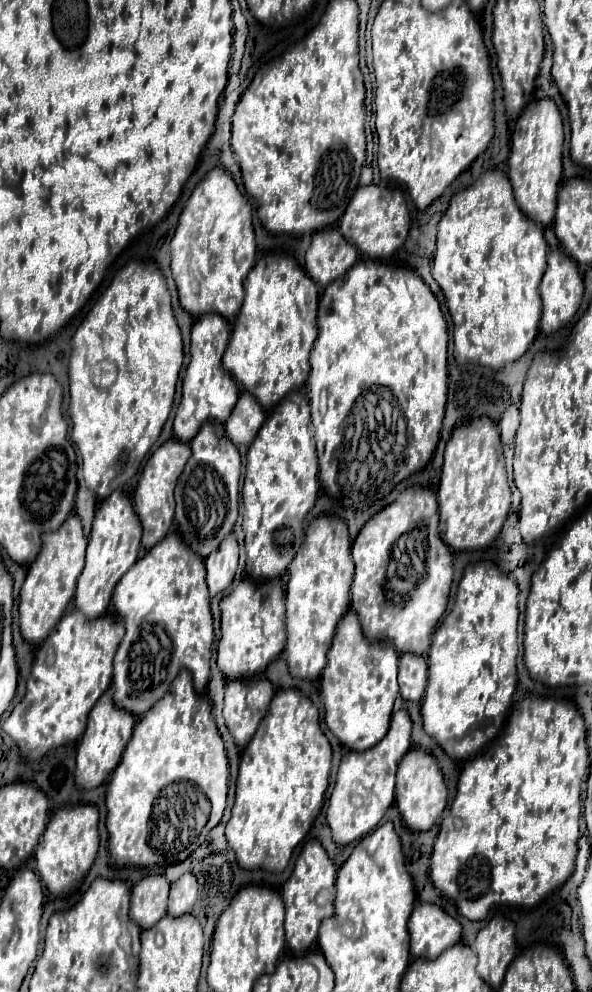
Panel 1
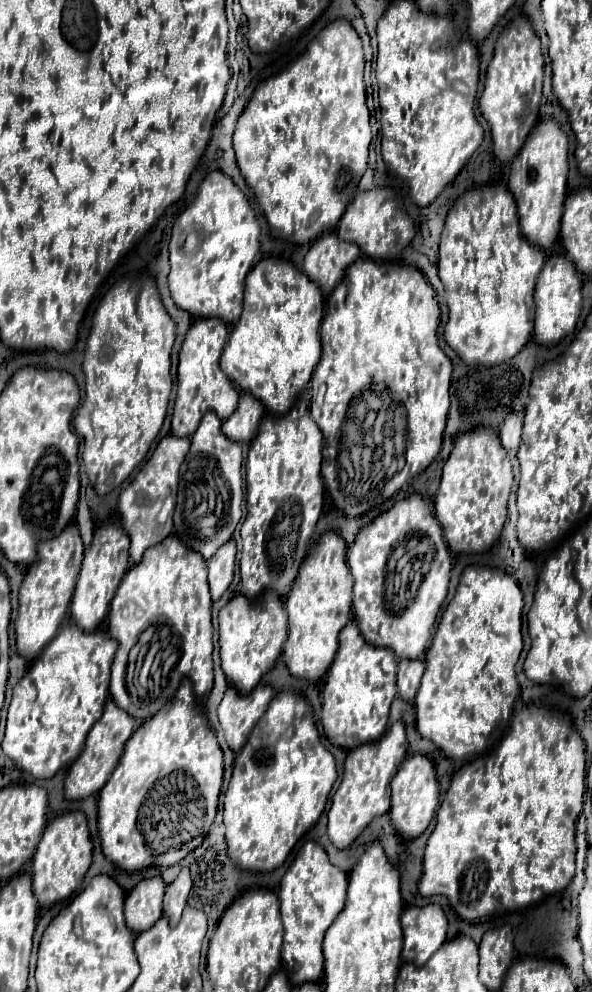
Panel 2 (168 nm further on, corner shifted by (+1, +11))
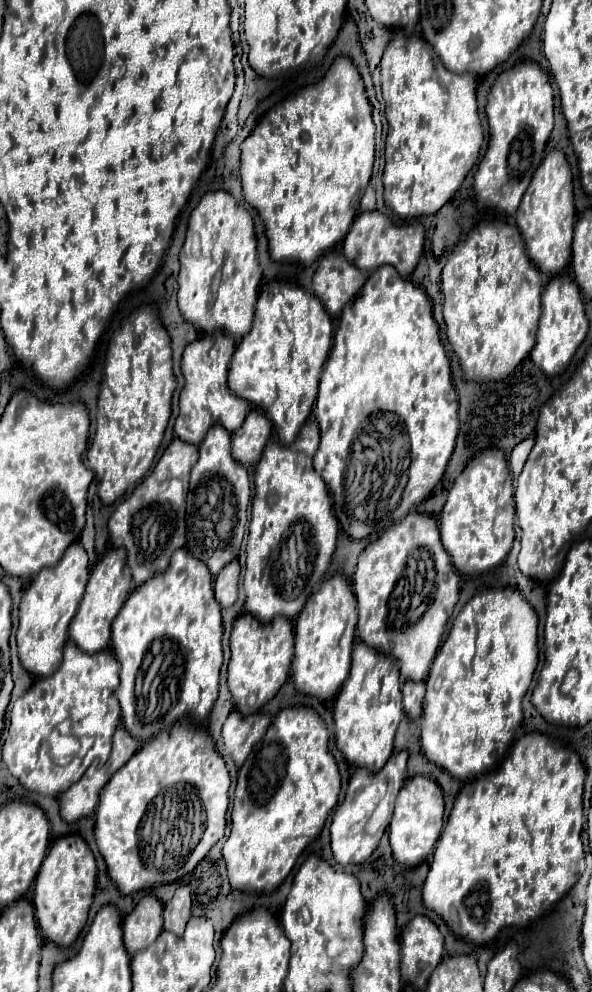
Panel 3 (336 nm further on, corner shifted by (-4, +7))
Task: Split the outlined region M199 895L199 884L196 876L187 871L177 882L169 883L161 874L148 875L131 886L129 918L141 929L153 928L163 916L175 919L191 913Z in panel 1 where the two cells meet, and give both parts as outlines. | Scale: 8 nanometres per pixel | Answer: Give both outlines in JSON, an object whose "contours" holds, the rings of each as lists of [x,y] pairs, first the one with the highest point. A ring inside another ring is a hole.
{"contours":[[[[187,871],[177,882],[171,883],[167,901],[167,916],[175,919],[191,913],[199,895],[196,876]]],[[[161,874],[148,875],[131,886],[129,918],[141,929],[153,928],[167,915],[170,885]]]]}

